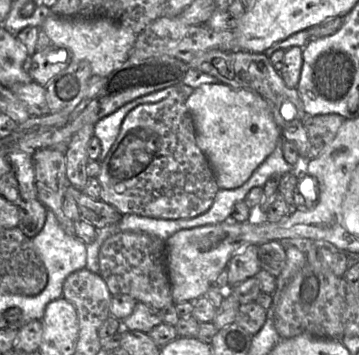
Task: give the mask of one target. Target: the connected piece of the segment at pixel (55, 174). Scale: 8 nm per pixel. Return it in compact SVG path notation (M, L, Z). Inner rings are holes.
M52 148L39 149L33 154L33 164L38 200L48 211L55 215L60 226L67 234L75 235L75 221L68 218L62 209L64 193L67 187L71 185L66 174L65 153Z

